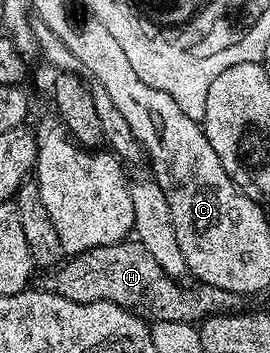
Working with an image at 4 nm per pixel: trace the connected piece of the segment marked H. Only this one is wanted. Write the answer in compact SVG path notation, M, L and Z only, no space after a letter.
M125 239L112 246L95 246L77 252L77 257L69 256L64 264L51 274L47 288L62 299L70 299L74 303L114 303L118 307L128 309L137 317L151 319L156 323L189 323L203 322L206 317L223 313L243 313L249 308L249 298L242 293L226 291L222 287L214 287L203 283L193 283L189 289L183 289L179 280L173 280L162 267L156 265L154 255L137 239Z

